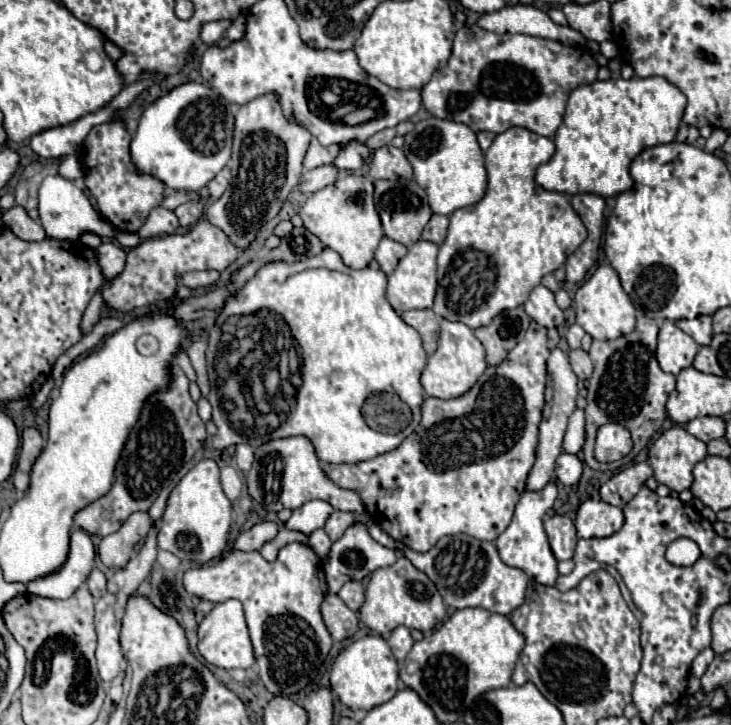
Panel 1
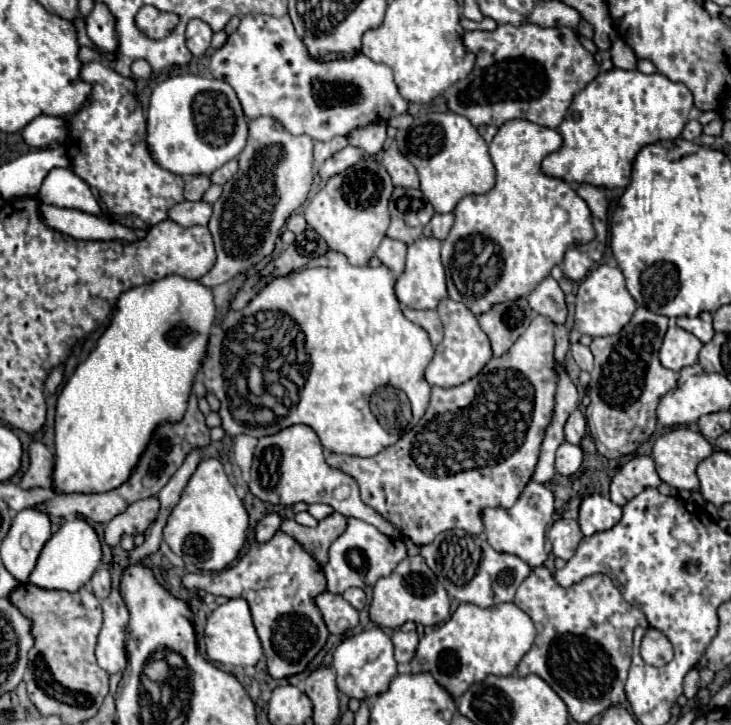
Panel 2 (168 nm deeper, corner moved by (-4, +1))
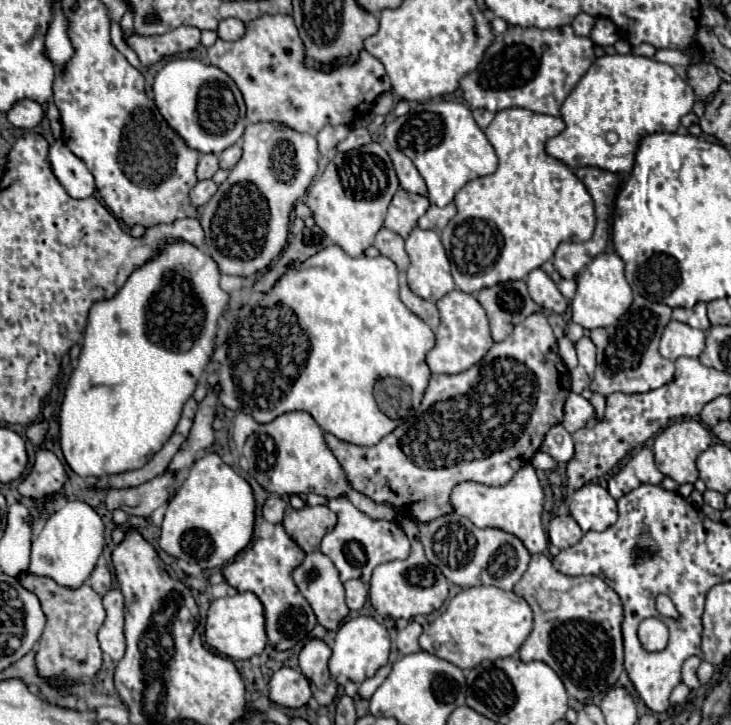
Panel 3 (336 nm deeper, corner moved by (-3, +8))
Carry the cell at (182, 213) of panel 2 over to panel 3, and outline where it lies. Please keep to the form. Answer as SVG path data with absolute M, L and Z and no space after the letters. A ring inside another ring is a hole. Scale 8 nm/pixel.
M201 180L195 184L195 188L191 190L191 202L197 206L197 208L203 208L209 198L217 192L217 184L213 180Z

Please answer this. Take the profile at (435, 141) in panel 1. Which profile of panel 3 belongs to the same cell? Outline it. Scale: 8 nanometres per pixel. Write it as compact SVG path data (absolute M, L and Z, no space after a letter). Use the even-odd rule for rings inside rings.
M415 102L407 116L387 124L385 138L391 148L413 160L429 188L429 202L447 206L469 182L497 170L497 154L483 130L475 124L471 110L461 102Z

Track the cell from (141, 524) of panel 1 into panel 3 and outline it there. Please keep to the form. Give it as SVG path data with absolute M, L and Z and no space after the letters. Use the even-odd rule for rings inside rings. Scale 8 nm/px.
M163 472L161 476L155 476L155 480L149 480L145 486L111 488L107 492L107 508L123 508L127 514L147 518L155 508L169 500L175 480L177 476L171 476L171 472Z

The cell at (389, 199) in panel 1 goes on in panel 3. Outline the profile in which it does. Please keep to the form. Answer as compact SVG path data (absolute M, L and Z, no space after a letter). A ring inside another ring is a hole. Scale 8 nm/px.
M399 188L389 204L385 224L389 230L397 232L401 238L407 238L409 232L417 226L417 220L427 212L429 200L419 194L411 194Z

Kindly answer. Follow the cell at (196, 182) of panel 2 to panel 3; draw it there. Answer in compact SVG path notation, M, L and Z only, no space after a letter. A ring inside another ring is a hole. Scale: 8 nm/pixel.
M201 154L199 166L197 166L197 178L199 178L199 180L207 180L207 178L211 178L217 170L219 170L217 156L215 156L215 154Z

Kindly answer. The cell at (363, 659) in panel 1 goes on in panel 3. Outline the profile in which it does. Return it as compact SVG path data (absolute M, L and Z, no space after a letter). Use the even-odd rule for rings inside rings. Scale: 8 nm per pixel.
M357 616L341 624L335 636L335 644L331 648L329 658L329 670L333 676L345 676L357 684L361 684L365 678L371 678L381 666L387 664L389 650L391 650L391 634L389 630L377 622L373 616Z

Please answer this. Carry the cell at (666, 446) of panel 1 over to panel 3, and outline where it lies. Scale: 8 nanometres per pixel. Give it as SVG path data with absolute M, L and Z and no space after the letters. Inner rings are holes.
M679 420L679 422L673 422L673 424L667 426L661 434L655 436L655 442L653 442L655 464L657 464L657 468L659 468L665 476L673 478L673 480L679 482L679 484L695 482L695 480L699 478L695 460L697 460L697 456L699 456L711 442L713 442L711 432L709 432L699 420Z

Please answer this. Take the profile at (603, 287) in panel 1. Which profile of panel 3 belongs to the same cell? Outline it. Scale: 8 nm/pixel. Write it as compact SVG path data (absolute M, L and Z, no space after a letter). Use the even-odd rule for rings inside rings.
M599 254L581 274L577 276L577 294L575 294L575 308L571 300L573 310L573 322L581 324L587 330L611 326L615 324L631 306L631 286L625 280L623 274L623 260L619 254Z

